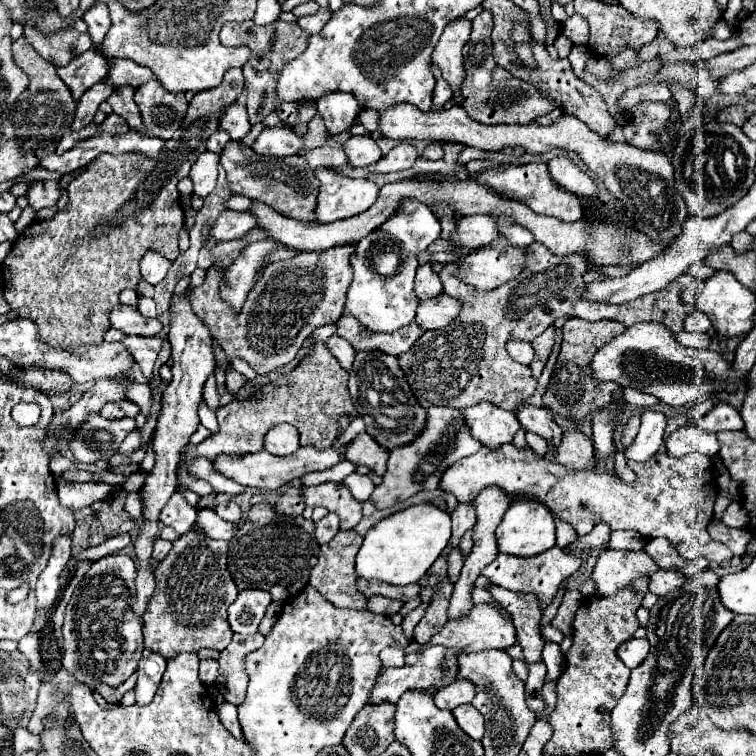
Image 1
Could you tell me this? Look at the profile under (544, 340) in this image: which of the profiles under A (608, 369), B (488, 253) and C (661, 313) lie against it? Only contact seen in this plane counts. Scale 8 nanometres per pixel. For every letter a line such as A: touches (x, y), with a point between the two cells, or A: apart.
A: apart
B: apart
C: touches (540, 333)

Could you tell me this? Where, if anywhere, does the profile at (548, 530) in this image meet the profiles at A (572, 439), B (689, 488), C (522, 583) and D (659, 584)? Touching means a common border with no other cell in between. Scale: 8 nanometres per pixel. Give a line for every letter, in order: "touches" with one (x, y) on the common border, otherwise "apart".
A: apart
B: touches (543, 505)
C: touches (526, 556)
D: apart

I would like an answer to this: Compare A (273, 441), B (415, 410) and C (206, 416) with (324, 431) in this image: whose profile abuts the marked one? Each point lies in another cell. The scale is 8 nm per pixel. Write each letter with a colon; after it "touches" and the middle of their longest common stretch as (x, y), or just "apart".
A: touches (282, 423)
B: touches (350, 396)
C: touches (217, 423)

